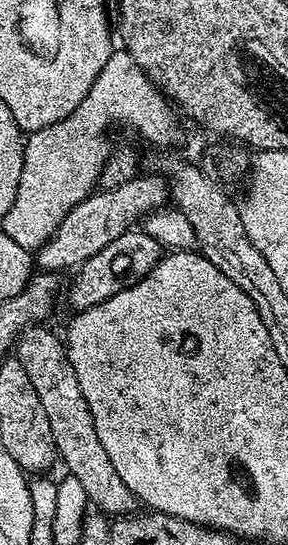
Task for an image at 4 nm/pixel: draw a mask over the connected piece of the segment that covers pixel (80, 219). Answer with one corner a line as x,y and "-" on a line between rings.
138,175
113,190
101,189
90,193
77,206
67,211
66,217
57,229
45,240
44,245
36,250
36,264
45,271
76,270
77,266
91,259
91,255
99,255
99,251
103,251
103,247
107,247
111,239
119,239
119,235
136,226
150,213
166,208
170,193
166,178
161,175

